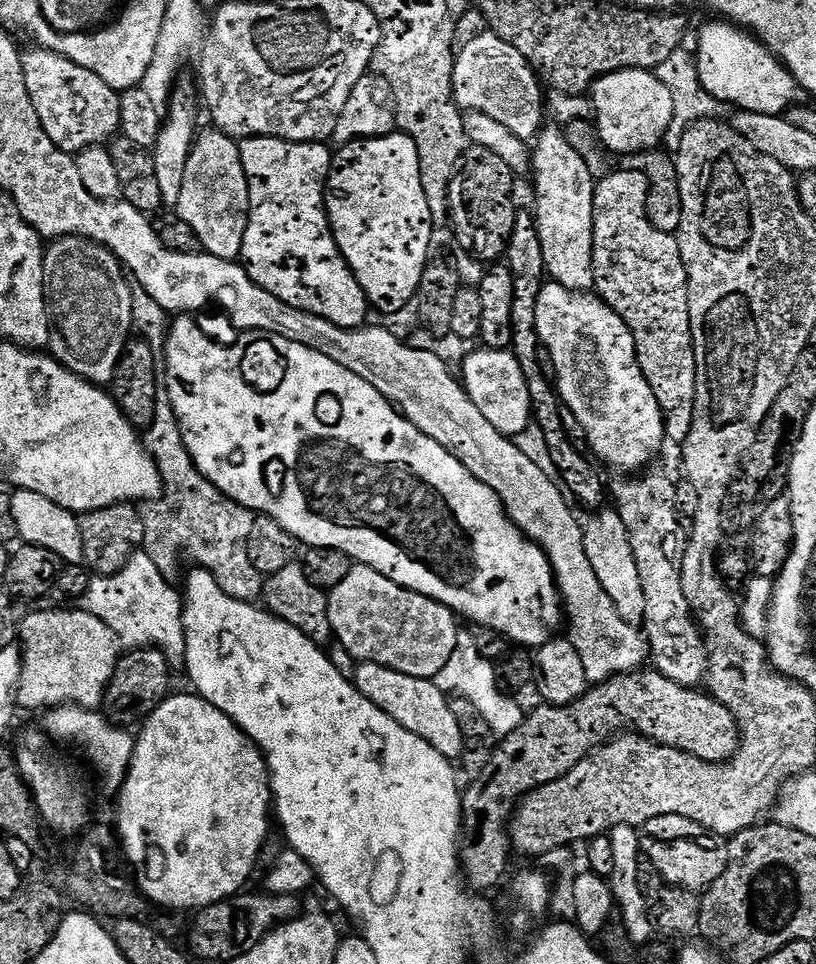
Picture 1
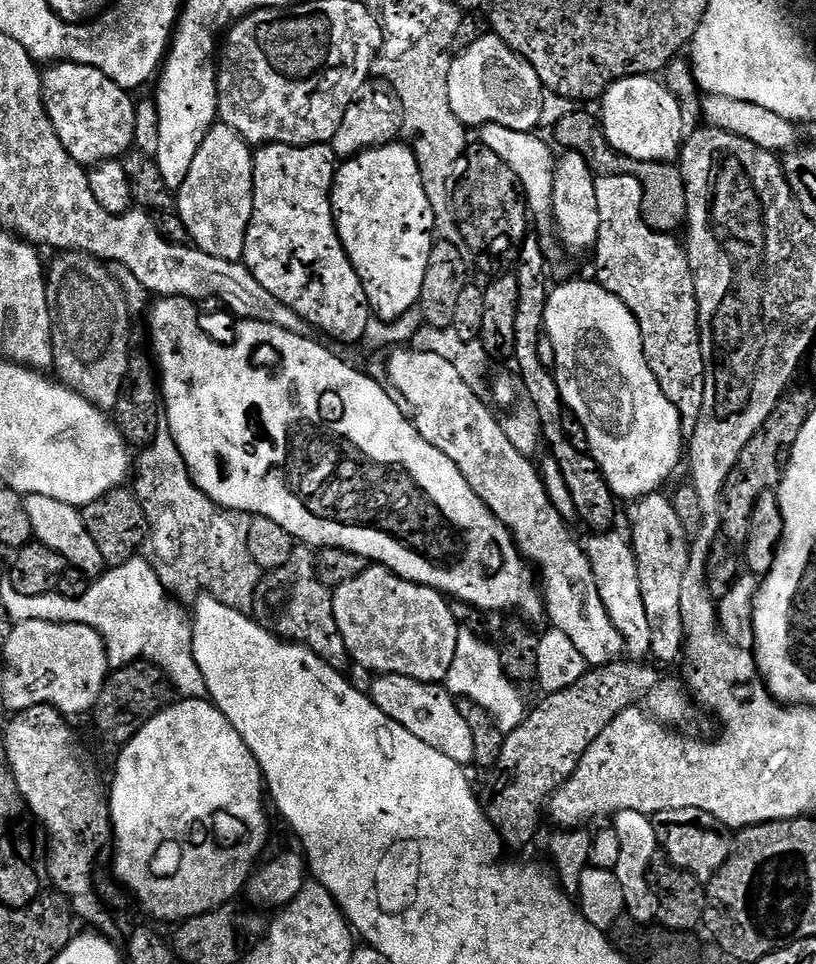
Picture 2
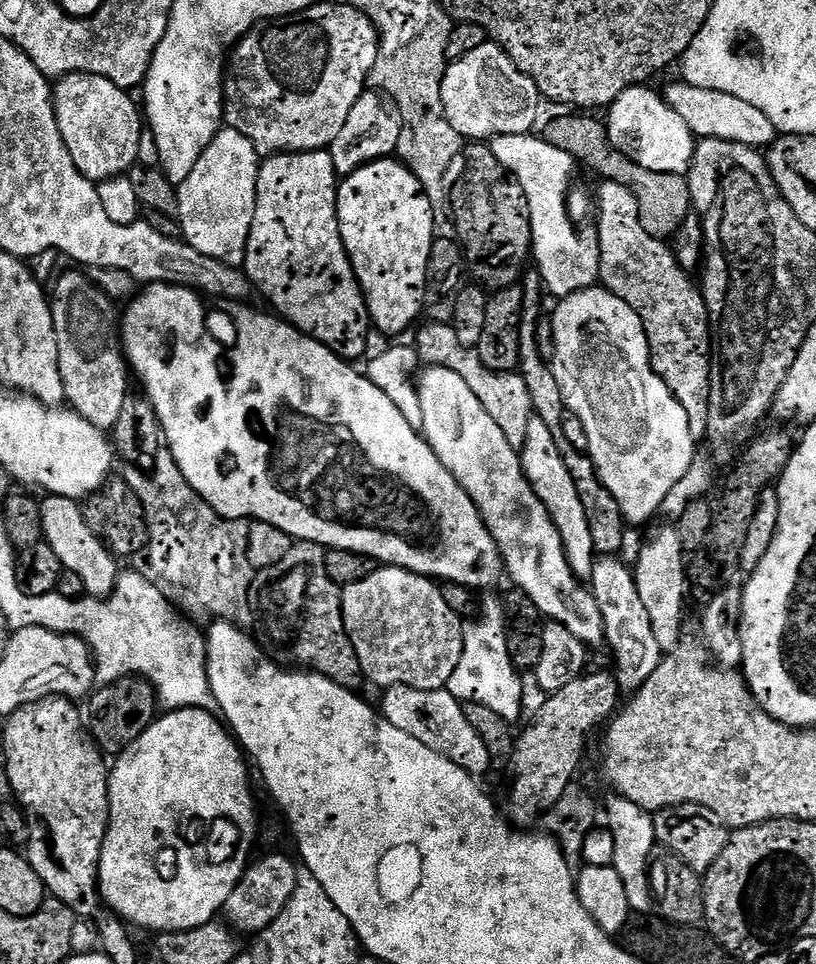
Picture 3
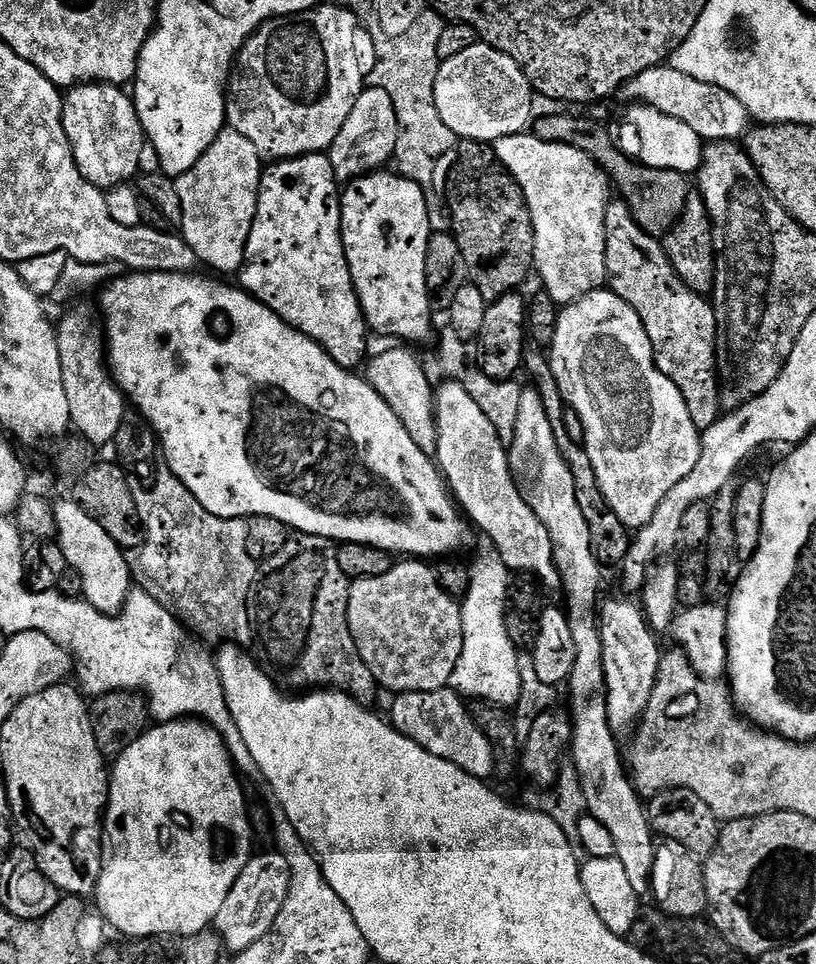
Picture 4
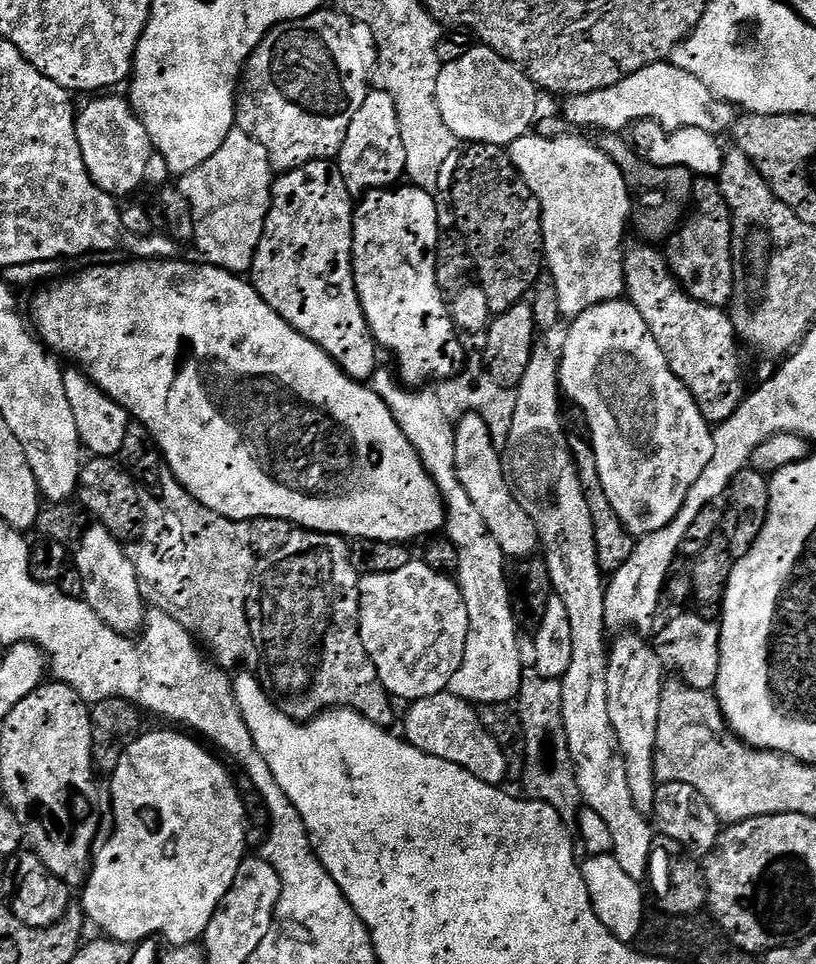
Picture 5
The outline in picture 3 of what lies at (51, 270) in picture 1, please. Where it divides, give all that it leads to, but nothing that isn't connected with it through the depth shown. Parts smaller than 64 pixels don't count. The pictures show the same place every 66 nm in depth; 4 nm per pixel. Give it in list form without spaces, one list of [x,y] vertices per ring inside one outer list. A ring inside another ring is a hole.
[[[64,272],[57,278],[50,303],[67,407],[86,418],[90,426],[110,430],[118,422],[122,402],[130,395],[130,369],[120,338],[117,305],[92,281],[91,275],[80,272]]]

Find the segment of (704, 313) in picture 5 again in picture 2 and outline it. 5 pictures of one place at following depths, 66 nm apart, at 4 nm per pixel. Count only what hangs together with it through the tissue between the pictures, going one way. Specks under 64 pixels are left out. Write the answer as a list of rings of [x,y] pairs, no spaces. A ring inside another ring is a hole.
[[[600,176],[596,182],[598,194],[598,238],[594,255],[596,255],[595,279],[610,294],[614,294],[634,314],[642,330],[642,346],[662,394],[674,402],[680,415],[680,426],[685,434],[690,434],[698,422],[702,410],[704,393],[704,359],[700,345],[700,327],[698,326],[698,302],[694,290],[694,278],[690,270],[688,254],[683,243],[676,241],[675,235],[655,232],[646,226],[640,216],[642,210],[642,186],[636,178],[629,176]]]

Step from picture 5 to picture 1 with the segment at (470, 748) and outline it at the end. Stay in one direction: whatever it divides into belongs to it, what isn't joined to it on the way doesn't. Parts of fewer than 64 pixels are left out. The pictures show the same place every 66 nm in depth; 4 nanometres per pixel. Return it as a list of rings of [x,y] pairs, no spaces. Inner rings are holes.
[[[357,663],[354,683],[356,688],[378,706],[398,726],[410,730],[410,734],[418,734],[422,742],[430,742],[438,754],[442,754],[447,760],[459,761],[464,754],[464,739],[462,730],[458,727],[458,718],[454,718],[454,710],[450,710],[450,699],[431,680],[422,678],[410,678],[410,674],[398,674],[398,670],[390,670],[386,666],[377,664]]]

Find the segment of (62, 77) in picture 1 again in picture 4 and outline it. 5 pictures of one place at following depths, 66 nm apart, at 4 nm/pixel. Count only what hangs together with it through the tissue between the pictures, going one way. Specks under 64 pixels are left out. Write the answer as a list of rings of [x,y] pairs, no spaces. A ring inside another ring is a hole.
[[[78,84],[67,89],[64,96],[62,126],[72,147],[74,162],[95,188],[107,190],[137,179],[140,172],[138,158],[146,143],[144,127],[136,113],[136,102],[114,84]]]

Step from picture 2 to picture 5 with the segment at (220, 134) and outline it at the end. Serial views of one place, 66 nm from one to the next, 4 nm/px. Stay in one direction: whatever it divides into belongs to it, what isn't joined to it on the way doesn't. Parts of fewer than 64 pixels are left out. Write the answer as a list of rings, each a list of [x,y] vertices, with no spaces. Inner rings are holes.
[[[233,128],[231,134],[194,170],[179,177],[178,187],[180,193],[190,202],[190,210],[194,214],[196,235],[194,244],[200,247],[200,252],[207,263],[215,268],[224,268],[227,272],[248,274],[252,270],[252,259],[256,253],[258,242],[262,238],[262,230],[266,224],[270,202],[272,201],[272,185],[274,183],[274,169],[268,161],[266,146],[262,146],[250,134],[241,128]]]

